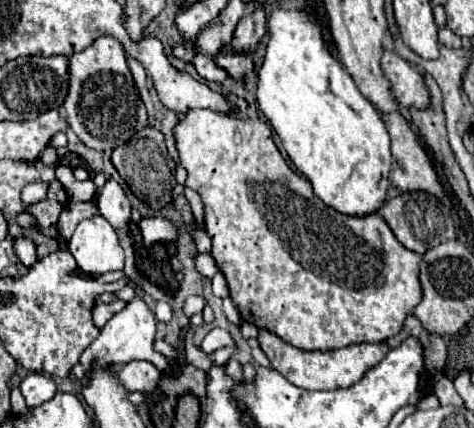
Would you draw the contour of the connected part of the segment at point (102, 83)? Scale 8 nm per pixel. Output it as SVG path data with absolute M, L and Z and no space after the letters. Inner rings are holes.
M111 34L97 36L85 50L69 58L69 92L63 110L79 140L101 152L127 144L133 134L147 126L147 110L125 62L125 50Z

